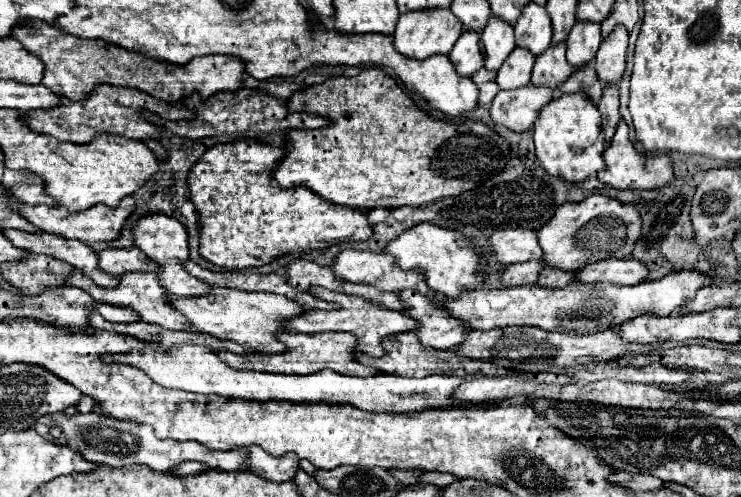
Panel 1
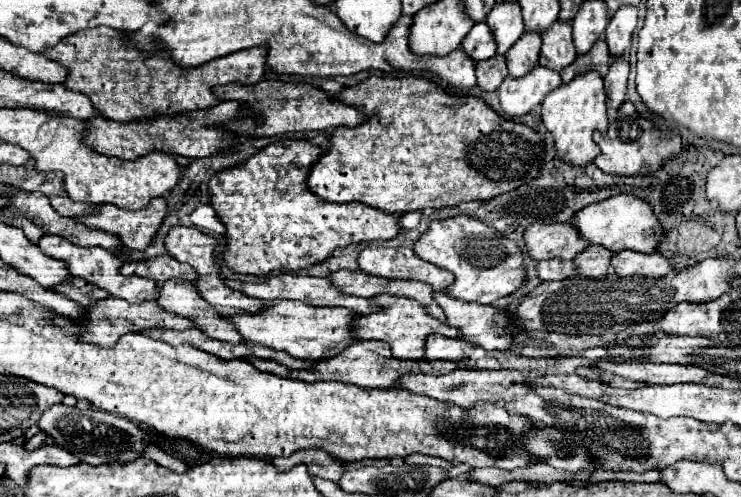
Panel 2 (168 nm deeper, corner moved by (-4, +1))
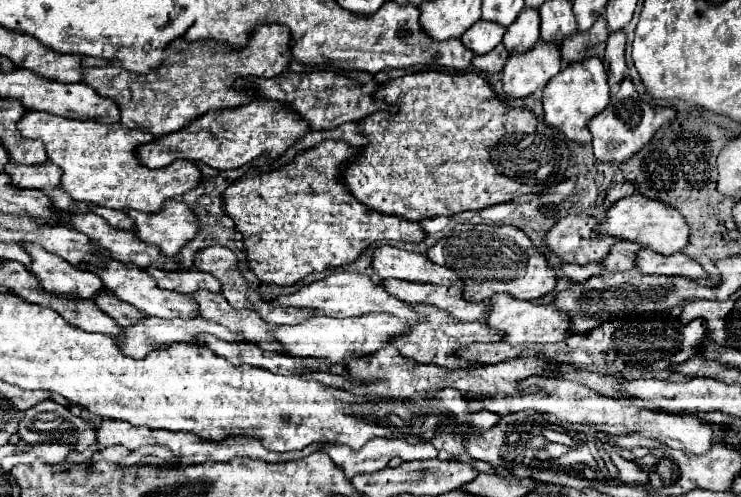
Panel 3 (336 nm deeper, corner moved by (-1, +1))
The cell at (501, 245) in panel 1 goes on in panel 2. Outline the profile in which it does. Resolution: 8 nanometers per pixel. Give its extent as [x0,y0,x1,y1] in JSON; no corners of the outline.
[524,223,588,261]

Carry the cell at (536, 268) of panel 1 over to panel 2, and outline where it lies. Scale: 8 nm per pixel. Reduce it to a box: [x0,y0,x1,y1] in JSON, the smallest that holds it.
[536,259,574,281]

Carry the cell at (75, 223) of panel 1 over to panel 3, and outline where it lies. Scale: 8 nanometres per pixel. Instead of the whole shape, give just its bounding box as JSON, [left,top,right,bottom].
[129,199,199,257]

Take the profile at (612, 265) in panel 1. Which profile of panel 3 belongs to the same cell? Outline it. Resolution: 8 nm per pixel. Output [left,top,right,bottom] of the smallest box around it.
[637,249,709,279]

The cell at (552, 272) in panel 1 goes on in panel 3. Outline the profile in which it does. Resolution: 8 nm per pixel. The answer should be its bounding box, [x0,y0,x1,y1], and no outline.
[601,241,641,271]

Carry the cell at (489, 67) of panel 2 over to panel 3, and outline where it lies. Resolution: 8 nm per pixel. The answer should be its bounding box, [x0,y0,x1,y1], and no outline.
[473,43,507,75]

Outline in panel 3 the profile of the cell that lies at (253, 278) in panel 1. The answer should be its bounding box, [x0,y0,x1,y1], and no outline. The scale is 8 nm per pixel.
[275,273,419,321]

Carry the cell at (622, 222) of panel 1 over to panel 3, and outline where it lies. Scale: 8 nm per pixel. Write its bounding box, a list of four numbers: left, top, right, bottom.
[597,195,689,255]

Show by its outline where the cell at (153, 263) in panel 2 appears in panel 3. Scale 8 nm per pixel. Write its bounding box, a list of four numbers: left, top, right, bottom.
[159,271,221,293]

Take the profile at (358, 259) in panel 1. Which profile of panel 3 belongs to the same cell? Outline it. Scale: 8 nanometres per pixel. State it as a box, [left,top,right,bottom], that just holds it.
[373,245,463,285]

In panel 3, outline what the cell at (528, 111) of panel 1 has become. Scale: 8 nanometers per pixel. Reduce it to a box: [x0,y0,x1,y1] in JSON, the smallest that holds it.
[503,39,561,97]

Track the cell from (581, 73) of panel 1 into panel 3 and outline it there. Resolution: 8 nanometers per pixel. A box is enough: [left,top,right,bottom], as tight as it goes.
[561,17,609,63]

